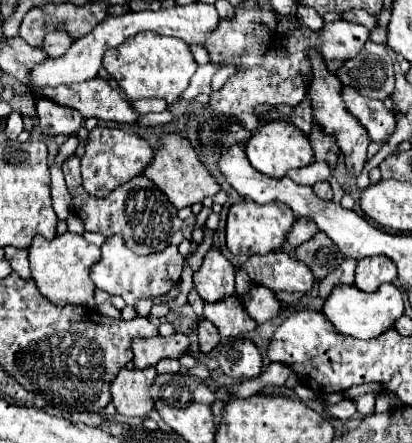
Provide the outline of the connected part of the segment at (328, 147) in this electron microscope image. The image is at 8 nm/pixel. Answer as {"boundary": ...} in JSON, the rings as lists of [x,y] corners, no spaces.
{"boundary":[[[313,124],[309,132],[309,142],[315,152],[315,160],[325,160],[331,168],[337,166],[337,138],[329,138],[329,134],[321,134],[321,126]]]}

